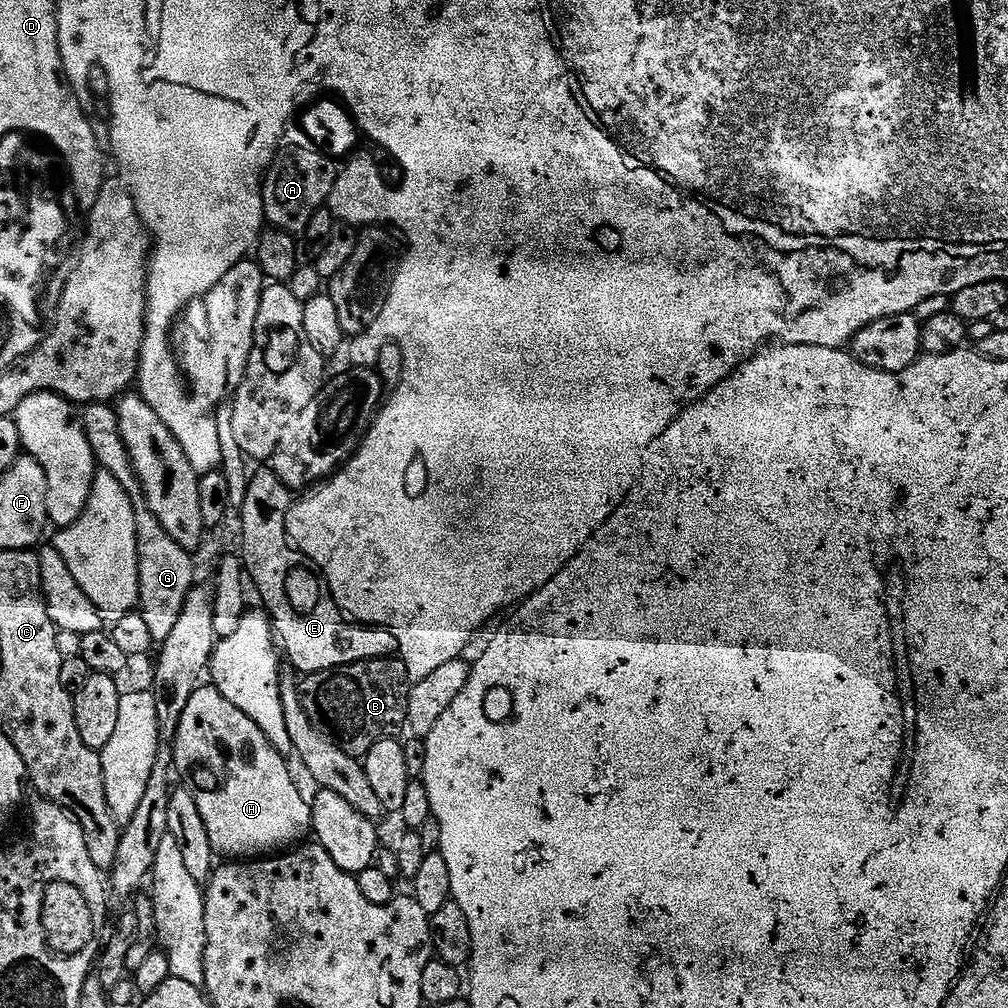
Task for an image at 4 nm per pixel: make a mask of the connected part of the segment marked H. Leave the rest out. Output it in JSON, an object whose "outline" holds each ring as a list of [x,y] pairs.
{"outline":[[[215,686],[196,689],[182,713],[182,722],[178,722],[175,771],[184,772],[183,783],[194,802],[198,802],[198,814],[202,814],[202,822],[206,822],[213,853],[220,855],[221,852],[224,858],[243,858],[252,862],[299,845],[299,840],[313,831],[311,803],[307,799],[304,801],[299,786],[292,781],[288,763],[274,746],[270,746],[266,734],[262,734],[262,730],[258,730],[258,726],[254,726],[254,722],[250,722],[250,718],[246,718],[246,714],[242,714],[242,710],[238,710],[238,706],[227,700]]]}

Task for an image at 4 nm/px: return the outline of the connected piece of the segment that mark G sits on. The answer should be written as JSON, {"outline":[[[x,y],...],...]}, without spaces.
{"outline":[[[93,402],[79,409],[78,419],[86,434],[86,442],[90,442],[90,450],[94,454],[97,465],[103,471],[114,474],[122,490],[130,498],[134,506],[134,526],[136,527],[136,549],[138,550],[138,574],[140,575],[140,602],[138,612],[144,616],[150,626],[150,633],[156,642],[170,638],[170,630],[174,630],[178,618],[183,612],[183,604],[194,589],[192,583],[192,559],[188,551],[166,530],[162,530],[162,522],[158,522],[155,514],[148,509],[148,499],[136,477],[134,466],[130,462],[130,454],[126,450],[126,442],[122,442],[122,432],[118,426],[115,407],[108,402]]]}

